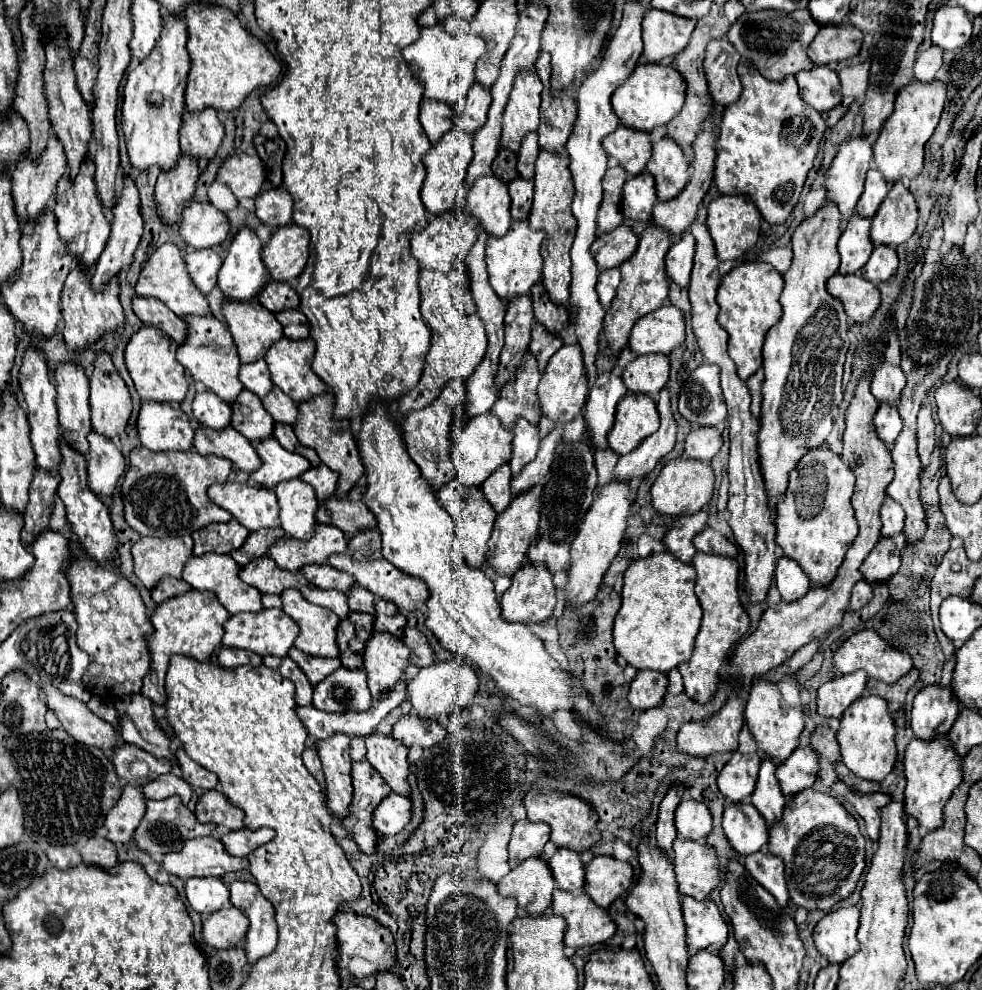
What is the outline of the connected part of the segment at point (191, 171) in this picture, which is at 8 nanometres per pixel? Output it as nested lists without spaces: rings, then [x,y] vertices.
[[[180,155],[178,163],[170,171],[158,175],[156,205],[158,217],[164,223],[176,223],[180,219],[182,205],[192,199],[198,177],[200,177],[198,161],[186,155]]]

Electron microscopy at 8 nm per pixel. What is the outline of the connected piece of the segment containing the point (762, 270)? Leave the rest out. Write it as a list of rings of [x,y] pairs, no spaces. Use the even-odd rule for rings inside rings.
[[[752,261],[734,267],[722,277],[718,285],[718,323],[728,331],[728,355],[738,367],[738,377],[744,381],[762,367],[762,345],[766,331],[782,317],[782,307],[778,301],[782,293],[782,283],[782,275],[772,265],[764,261]]]

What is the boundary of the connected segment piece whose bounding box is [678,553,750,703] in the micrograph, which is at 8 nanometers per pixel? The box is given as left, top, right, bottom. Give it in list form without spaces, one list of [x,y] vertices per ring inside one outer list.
[[[696,553],[692,559],[692,565],[696,569],[696,595],[702,605],[704,617],[702,617],[702,627],[700,633],[696,635],[694,643],[694,653],[690,661],[682,663],[678,667],[682,679],[684,679],[684,691],[690,699],[698,703],[706,703],[712,699],[712,693],[716,691],[716,685],[720,683],[718,679],[718,669],[722,667],[730,647],[746,635],[748,631],[748,615],[740,605],[738,599],[738,563],[732,557],[722,557],[722,555],[708,555],[708,553]]]

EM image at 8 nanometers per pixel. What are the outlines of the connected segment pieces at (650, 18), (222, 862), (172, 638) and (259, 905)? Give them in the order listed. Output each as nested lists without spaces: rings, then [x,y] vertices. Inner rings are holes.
[[[648,9],[642,19],[642,55],[648,63],[660,63],[666,57],[678,55],[694,31],[694,21],[684,21],[672,13]]]
[[[198,837],[186,841],[182,851],[166,853],[162,869],[190,879],[190,877],[222,877],[248,867],[248,859],[234,857],[224,849],[224,843],[214,837]]]
[[[190,589],[188,593],[170,597],[156,605],[154,613],[150,615],[152,633],[146,637],[148,651],[150,651],[150,673],[144,677],[142,695],[148,697],[156,705],[166,703],[166,689],[164,689],[164,677],[168,669],[168,661],[172,653],[178,655],[192,655],[196,659],[208,661],[214,651],[222,647],[222,633],[224,633],[224,621],[230,617],[230,613],[220,605],[216,595],[212,591],[198,591]]]
[[[236,881],[230,885],[230,903],[246,913],[250,927],[244,937],[244,951],[248,965],[254,965],[260,957],[268,955],[276,947],[276,921],[274,909],[262,897],[256,883]]]

